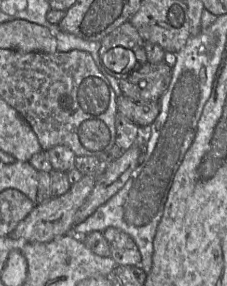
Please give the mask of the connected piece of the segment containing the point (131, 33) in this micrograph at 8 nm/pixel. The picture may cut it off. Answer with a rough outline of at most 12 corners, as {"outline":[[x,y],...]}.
{"outline":[[130,21],[101,41],[100,59],[118,46],[136,58],[135,69],[148,62],[145,41]]}

